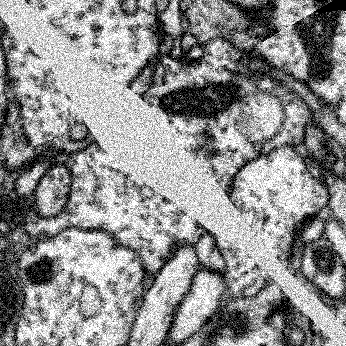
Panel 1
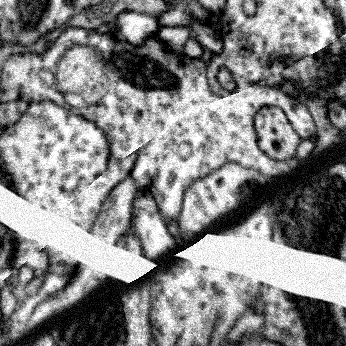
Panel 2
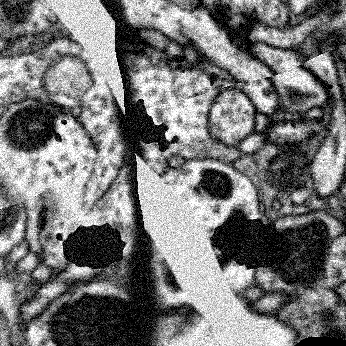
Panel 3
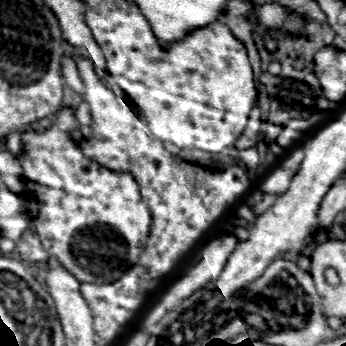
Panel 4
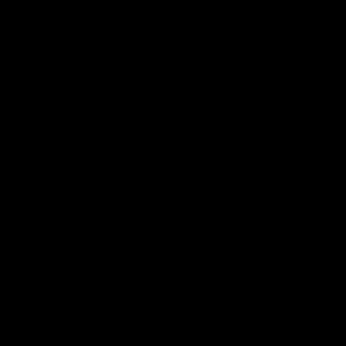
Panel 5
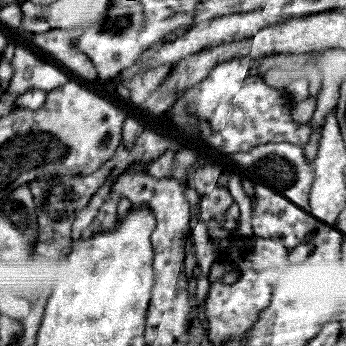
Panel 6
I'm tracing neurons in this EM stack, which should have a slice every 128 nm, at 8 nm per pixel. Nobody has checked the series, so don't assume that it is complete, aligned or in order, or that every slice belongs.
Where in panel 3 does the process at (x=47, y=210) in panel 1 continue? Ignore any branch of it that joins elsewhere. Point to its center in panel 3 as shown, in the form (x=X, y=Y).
(x=234, y=115)

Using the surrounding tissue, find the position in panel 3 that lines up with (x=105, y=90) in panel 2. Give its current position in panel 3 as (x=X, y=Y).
(x=91, y=95)

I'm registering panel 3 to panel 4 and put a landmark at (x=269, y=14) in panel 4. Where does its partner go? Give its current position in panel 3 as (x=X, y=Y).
(x=297, y=262)

